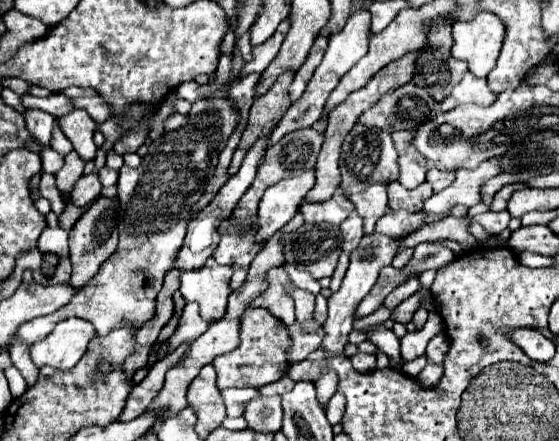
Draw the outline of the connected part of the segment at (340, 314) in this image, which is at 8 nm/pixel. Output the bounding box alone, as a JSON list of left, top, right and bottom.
[322,234,398,356]

